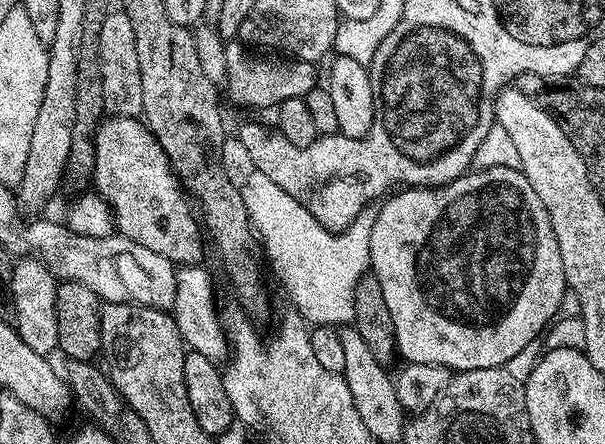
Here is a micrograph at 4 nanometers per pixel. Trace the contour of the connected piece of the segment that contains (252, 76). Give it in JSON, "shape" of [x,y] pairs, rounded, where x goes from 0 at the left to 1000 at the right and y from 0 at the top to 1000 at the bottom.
{"shape":[[[382,90],[374,97],[372,144],[375,146],[375,182],[372,212],[395,239],[417,239],[421,248],[435,248],[440,239],[460,243],[471,225],[506,221],[507,209],[524,189],[519,140],[476,135],[468,126],[441,126],[448,131],[420,131],[400,92]]]}

